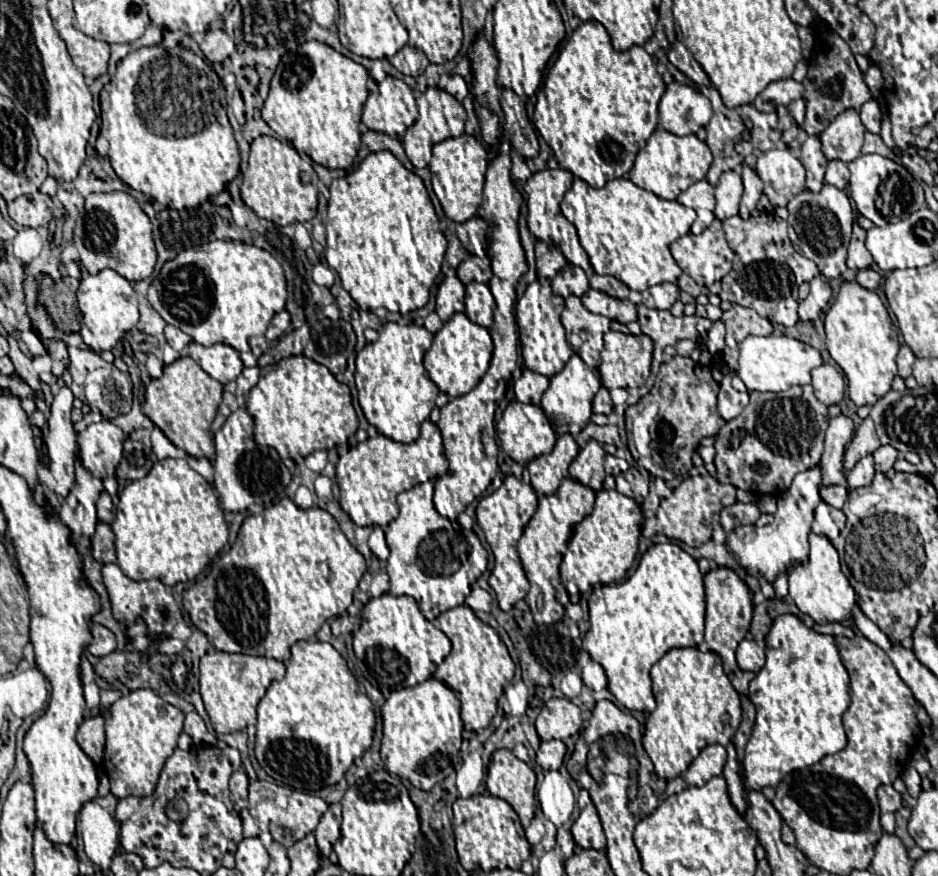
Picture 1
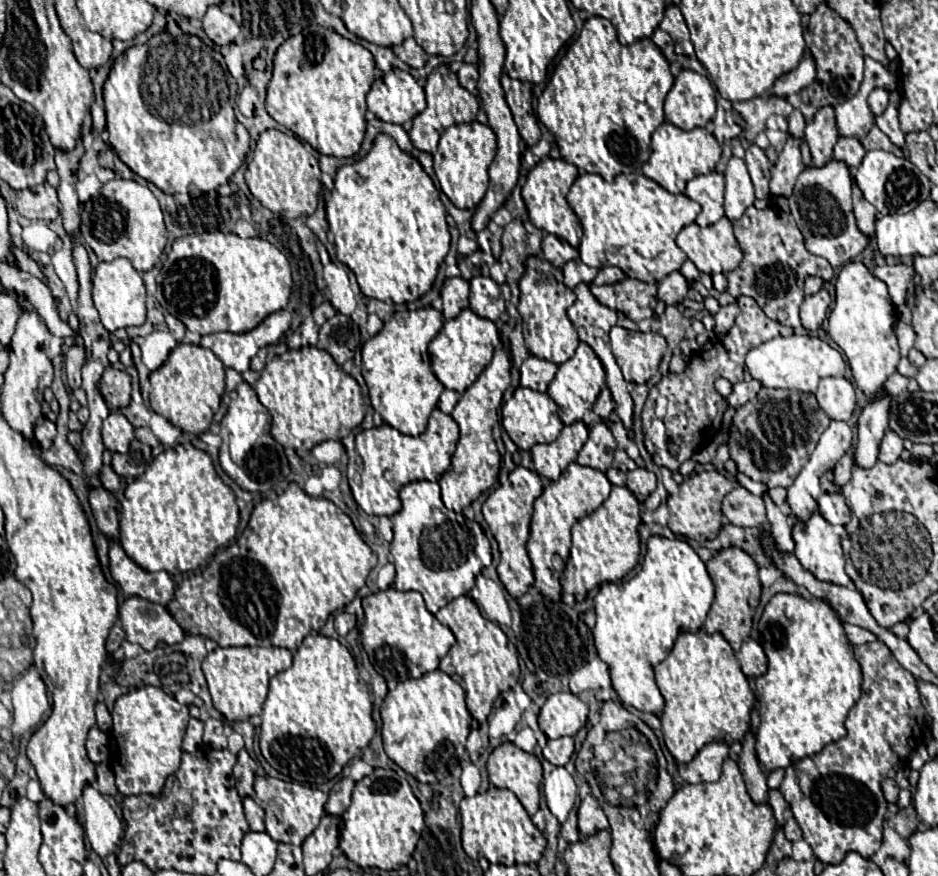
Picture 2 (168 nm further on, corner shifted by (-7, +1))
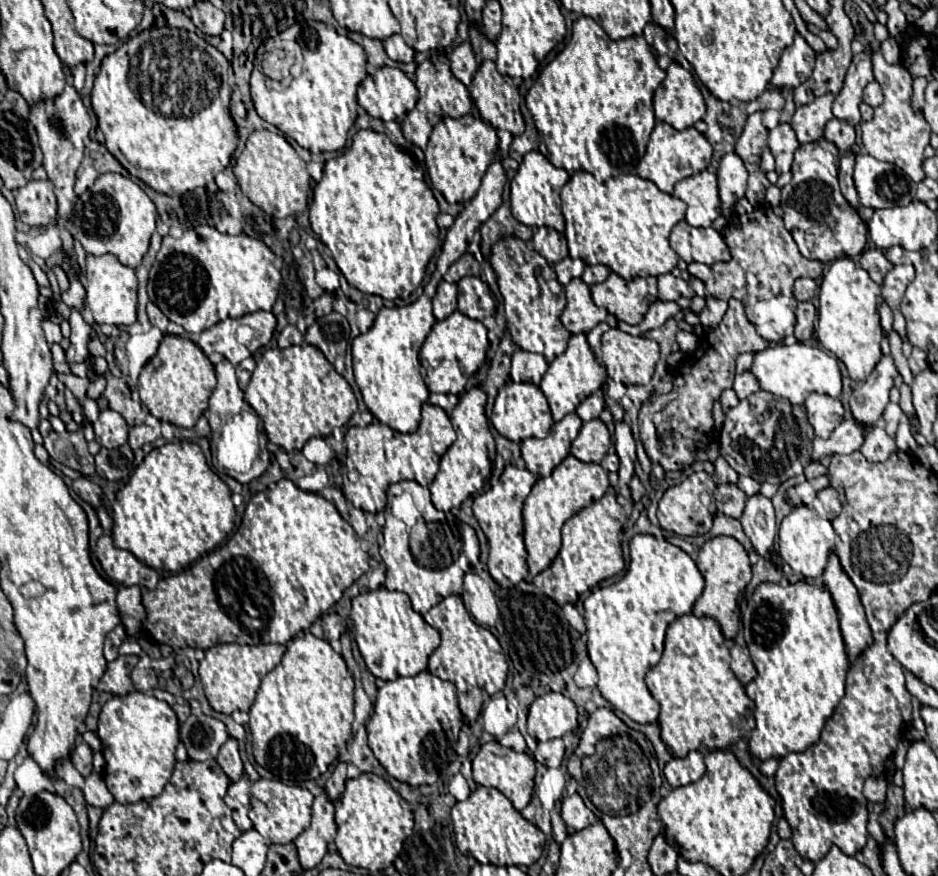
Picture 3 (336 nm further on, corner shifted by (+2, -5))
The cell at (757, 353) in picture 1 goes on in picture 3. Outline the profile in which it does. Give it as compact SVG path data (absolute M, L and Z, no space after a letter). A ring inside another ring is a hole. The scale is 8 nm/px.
M795 342L791 346L769 346L755 354L751 372L757 376L763 390L787 398L791 404L803 404L811 392L841 398L841 372L837 358L821 348Z

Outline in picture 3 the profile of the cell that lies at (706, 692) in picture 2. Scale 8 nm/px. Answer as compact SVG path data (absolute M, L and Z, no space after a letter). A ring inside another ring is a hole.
M683 614L669 624L661 662L647 672L645 682L653 698L661 704L661 738L673 756L685 756L691 750L707 754L729 748L753 730L753 700L731 672L729 662L729 648L715 618Z

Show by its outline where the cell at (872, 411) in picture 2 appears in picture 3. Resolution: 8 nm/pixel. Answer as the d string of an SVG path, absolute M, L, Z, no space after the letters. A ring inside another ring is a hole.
M883 354L881 362L877 362L869 378L865 378L865 382L861 382L849 398L855 420L873 426L883 416L895 374L897 374L897 366L893 358L889 354Z

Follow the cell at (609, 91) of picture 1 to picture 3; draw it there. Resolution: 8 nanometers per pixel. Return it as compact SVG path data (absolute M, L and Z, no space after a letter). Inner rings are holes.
M579 18L573 24L573 34L567 46L541 70L525 98L535 126L547 144L547 156L551 164L565 168L569 174L587 170L597 180L607 180L619 174L635 174L635 168L645 154L649 134L656 125L653 92L663 78L665 70L657 66L657 58L643 36L611 40L593 18Z

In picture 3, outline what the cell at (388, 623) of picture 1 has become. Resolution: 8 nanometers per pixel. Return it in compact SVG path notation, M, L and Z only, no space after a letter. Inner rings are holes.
M385 586L375 592L355 596L351 620L355 624L355 642L363 654L363 660L373 676L381 680L415 676L427 670L427 660L441 642L437 630L411 608L409 596L403 592L391 592Z

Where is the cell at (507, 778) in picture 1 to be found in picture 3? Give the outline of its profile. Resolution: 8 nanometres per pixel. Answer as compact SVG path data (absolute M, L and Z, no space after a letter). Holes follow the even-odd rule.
M487 742L481 746L477 756L473 758L473 780L481 786L491 786L503 792L517 810L523 810L533 794L533 778L535 778L535 760L527 752L515 752L511 748L501 746L499 742Z

